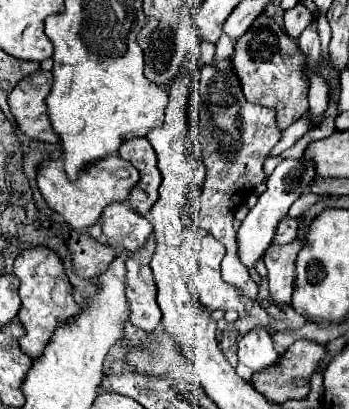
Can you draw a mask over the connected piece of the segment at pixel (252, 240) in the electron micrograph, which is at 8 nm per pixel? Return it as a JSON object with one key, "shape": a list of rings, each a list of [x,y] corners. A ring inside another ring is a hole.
{"shape":[[[286,159],[282,161],[274,173],[268,177],[266,185],[268,189],[258,197],[258,203],[248,211],[246,219],[242,221],[238,233],[236,233],[236,241],[238,241],[238,257],[242,261],[242,265],[250,271],[254,269],[256,261],[264,255],[264,251],[268,249],[268,245],[274,241],[274,233],[276,233],[276,227],[278,223],[288,215],[288,209],[290,205],[302,195],[306,193],[306,189],[310,187],[310,183],[314,181],[316,177],[316,169],[314,169],[314,163],[312,161],[296,161],[296,159]]]}

